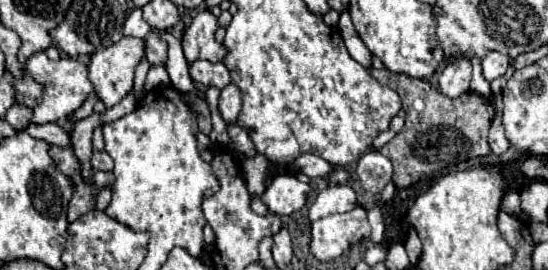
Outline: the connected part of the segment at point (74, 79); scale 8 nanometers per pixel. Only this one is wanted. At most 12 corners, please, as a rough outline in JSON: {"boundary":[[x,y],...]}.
{"boundary":[[46,53],[28,73],[46,85],[32,123],[64,121],[94,91],[88,67]]}

